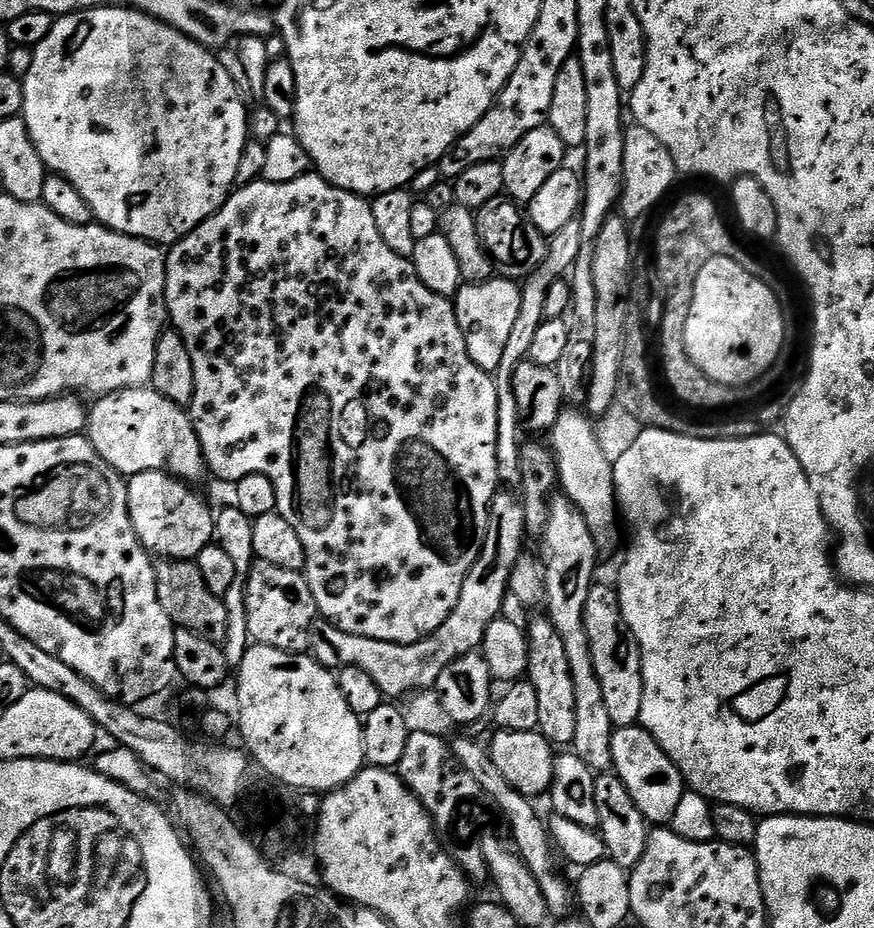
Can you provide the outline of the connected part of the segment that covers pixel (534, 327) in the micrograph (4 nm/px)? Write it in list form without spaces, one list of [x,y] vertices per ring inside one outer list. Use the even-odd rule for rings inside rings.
[[[574,219],[568,225],[562,226],[558,234],[554,234],[548,243],[548,253],[541,262],[540,268],[523,281],[520,293],[522,294],[522,306],[518,306],[518,319],[506,342],[506,351],[502,353],[502,362],[494,374],[496,389],[498,390],[498,470],[501,474],[519,473],[520,450],[522,439],[522,421],[518,402],[516,401],[516,386],[514,377],[518,366],[528,360],[530,346],[534,346],[534,337],[538,335],[538,326],[544,324],[544,311],[546,310],[546,294],[550,294],[550,286],[554,286],[556,280],[563,280],[576,266],[576,259],[581,250],[582,226],[579,219]]]

